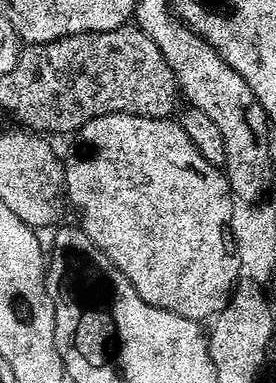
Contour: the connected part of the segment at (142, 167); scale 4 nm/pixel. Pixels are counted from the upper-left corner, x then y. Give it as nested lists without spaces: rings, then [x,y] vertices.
[[[107,114],[98,116],[85,124],[78,132],[79,138],[80,151],[72,159],[67,159],[64,168],[64,188],[67,201],[71,205],[73,202],[77,212],[80,213],[80,219],[78,219],[80,229],[84,230],[94,245],[118,267],[122,276],[126,276],[126,280],[134,284],[134,292],[138,292],[138,296],[142,296],[146,304],[154,304],[166,312],[174,312],[178,316],[187,318],[214,319],[216,314],[226,308],[238,285],[239,260],[236,257],[236,246],[229,230],[234,195],[228,186],[228,175],[221,167],[210,164],[210,160],[206,160],[206,156],[202,156],[202,152],[194,148],[194,140],[190,140],[190,136],[186,136],[184,127],[172,118],[147,118],[137,114]]]

